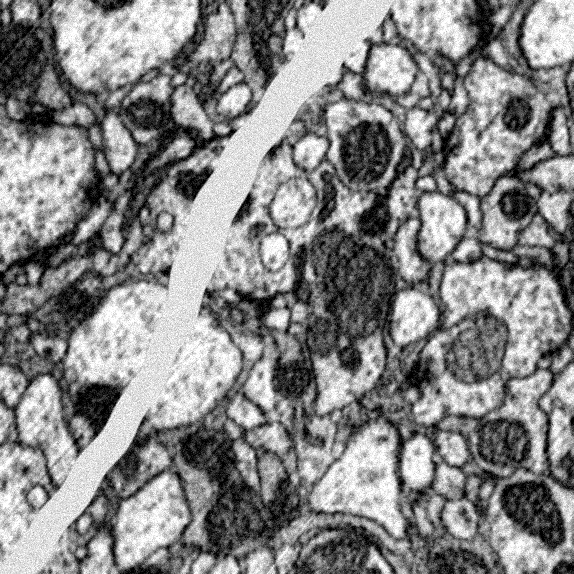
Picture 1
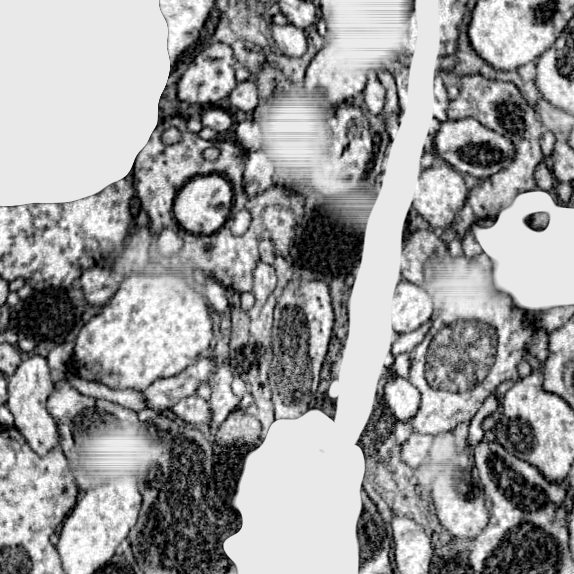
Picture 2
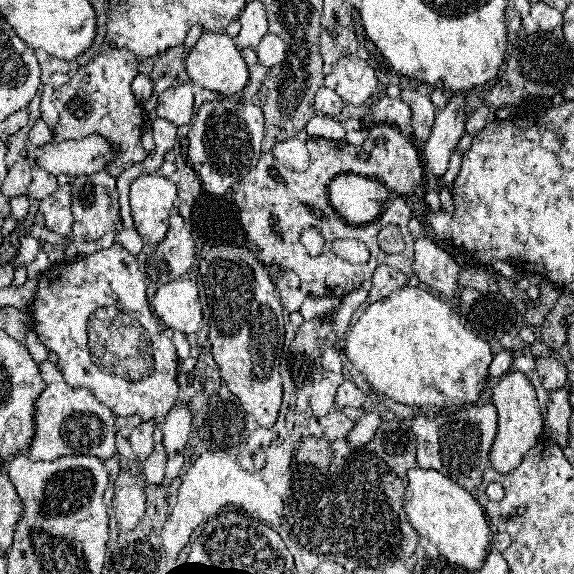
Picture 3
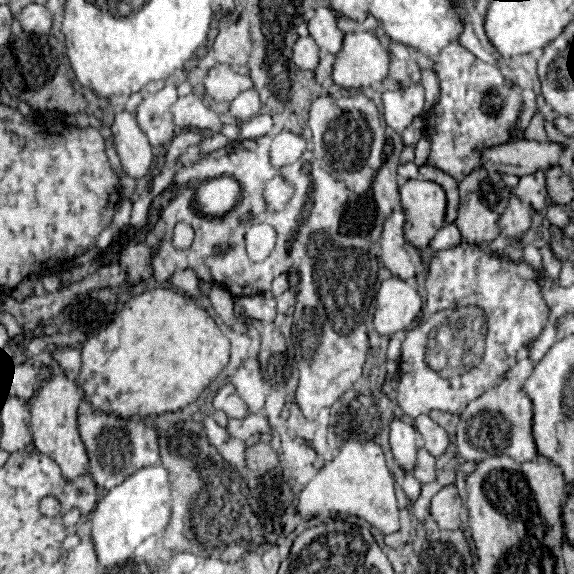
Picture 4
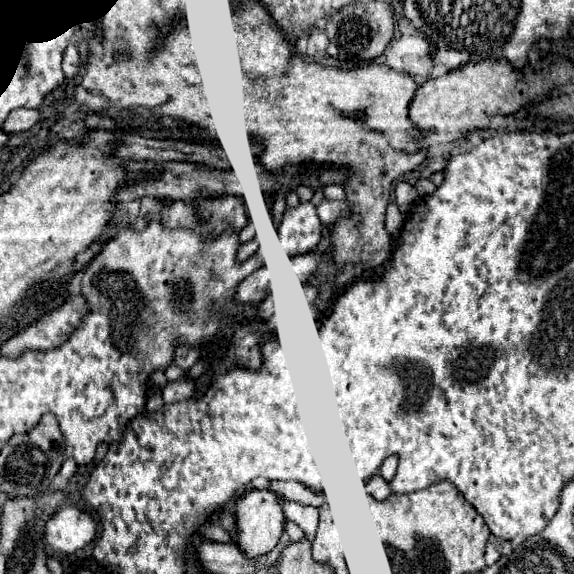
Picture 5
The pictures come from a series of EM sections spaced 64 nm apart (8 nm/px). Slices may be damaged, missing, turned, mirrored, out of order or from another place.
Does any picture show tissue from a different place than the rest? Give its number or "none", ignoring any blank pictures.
5

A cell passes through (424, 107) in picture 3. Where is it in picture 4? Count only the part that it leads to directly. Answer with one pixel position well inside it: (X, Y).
(154, 116)

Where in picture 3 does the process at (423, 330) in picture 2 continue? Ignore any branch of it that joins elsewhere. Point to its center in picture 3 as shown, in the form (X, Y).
(182, 348)

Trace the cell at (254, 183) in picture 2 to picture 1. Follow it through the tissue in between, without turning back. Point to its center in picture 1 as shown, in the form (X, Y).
(308, 153)

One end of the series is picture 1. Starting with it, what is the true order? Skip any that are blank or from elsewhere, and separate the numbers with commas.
1, 4, 3, 2

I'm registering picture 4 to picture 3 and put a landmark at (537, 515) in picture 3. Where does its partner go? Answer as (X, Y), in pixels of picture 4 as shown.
(36, 515)

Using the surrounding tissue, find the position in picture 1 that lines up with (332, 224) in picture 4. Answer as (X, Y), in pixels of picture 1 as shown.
(345, 232)

